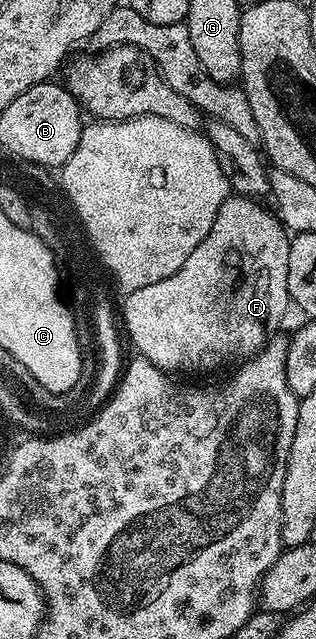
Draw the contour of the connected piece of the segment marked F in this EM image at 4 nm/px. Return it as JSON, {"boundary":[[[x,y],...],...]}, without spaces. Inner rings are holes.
{"boundary":[[[229,194],[226,201],[222,201],[222,209],[218,209],[218,217],[214,217],[214,225],[210,225],[210,233],[206,233],[206,237],[202,241],[202,245],[198,245],[198,249],[194,249],[194,253],[190,253],[190,257],[186,257],[182,269],[178,269],[178,273],[174,273],[170,277],[166,277],[162,281],[154,281],[154,285],[142,285],[142,289],[134,289],[127,292],[124,298],[124,319],[122,315],[122,327],[132,338],[132,343],[137,347],[139,354],[143,358],[148,359],[154,366],[163,369],[168,373],[180,373],[176,371],[216,371],[219,367],[224,367],[227,363],[231,365],[239,365],[246,359],[257,355],[268,343],[269,339],[277,334],[276,331],[280,327],[280,322],[284,319],[284,314],[290,308],[290,300],[288,297],[288,266],[290,265],[290,235],[285,231],[284,224],[276,218],[271,210],[268,211],[263,207],[263,202],[257,201],[255,198],[248,198],[245,195]]]}

